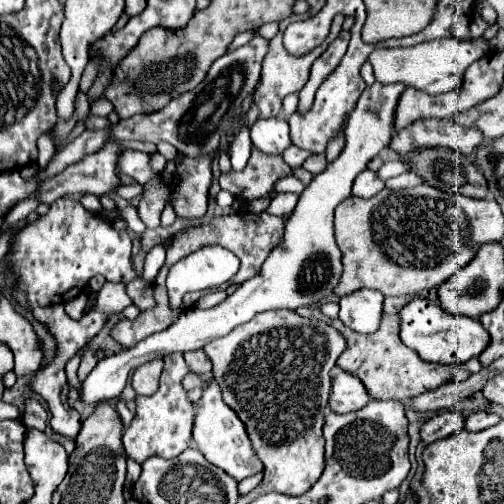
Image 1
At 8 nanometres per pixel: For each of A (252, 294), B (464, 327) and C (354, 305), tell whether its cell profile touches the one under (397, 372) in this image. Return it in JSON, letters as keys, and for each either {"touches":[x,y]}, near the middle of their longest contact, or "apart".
{"A":{"touches":[303,306]},"B":{"touches":[415,351]},"C":{"touches":[360,331]}}

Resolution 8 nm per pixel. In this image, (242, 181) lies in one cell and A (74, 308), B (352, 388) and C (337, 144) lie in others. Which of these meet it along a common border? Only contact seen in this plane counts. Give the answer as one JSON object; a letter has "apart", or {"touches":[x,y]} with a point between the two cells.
{"A":"apart","B":"apart","C":"apart"}

